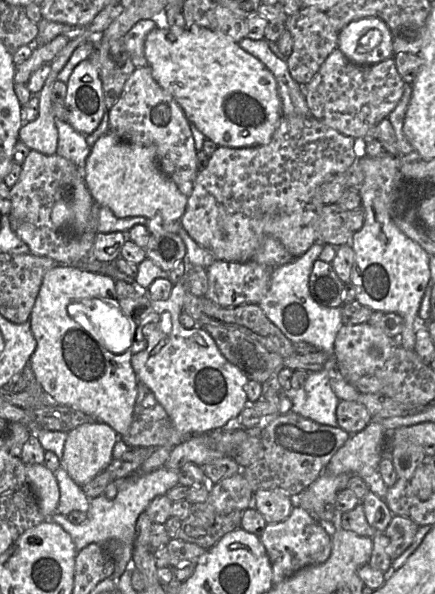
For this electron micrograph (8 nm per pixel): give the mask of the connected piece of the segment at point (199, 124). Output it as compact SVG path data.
M191 25L187 28L155 28L146 37L144 43L144 55L148 66L152 70L153 78L158 84L167 91L179 104L189 120L191 126L196 127L208 140L211 140L218 146L230 148L255 147L268 144L277 129L282 116L281 100L278 94L278 85L272 72L256 57L243 50L239 44L231 38L209 29Z

